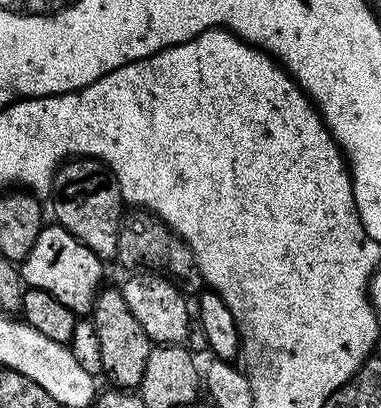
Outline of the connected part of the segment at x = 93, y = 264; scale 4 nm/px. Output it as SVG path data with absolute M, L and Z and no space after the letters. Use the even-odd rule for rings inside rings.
M49 222L42 227L39 238L35 238L31 254L20 261L19 271L22 281L28 287L47 290L47 294L59 298L59 302L63 302L63 306L67 306L72 312L89 314L93 311L97 293L103 287L101 267L101 257L87 250L87 246L83 246L83 242L75 239L66 228L56 222Z

